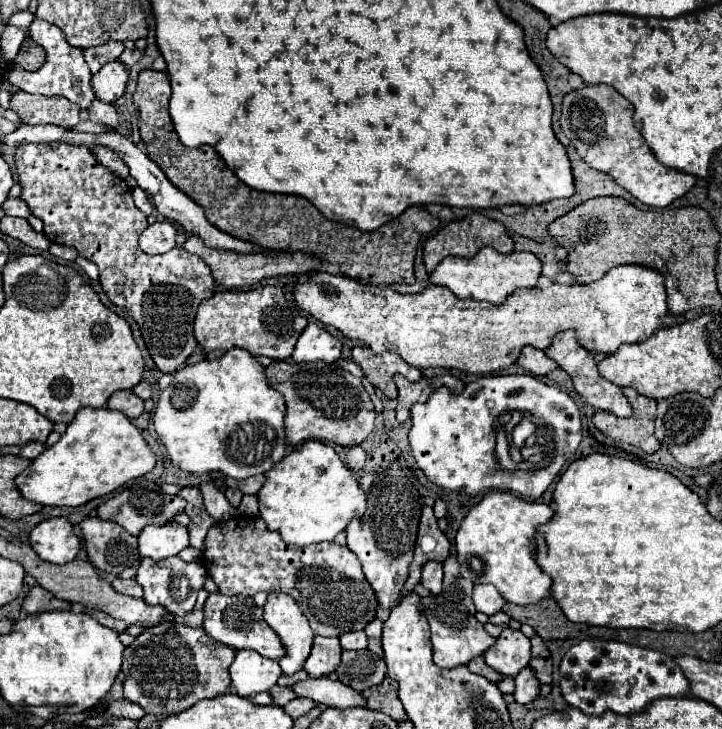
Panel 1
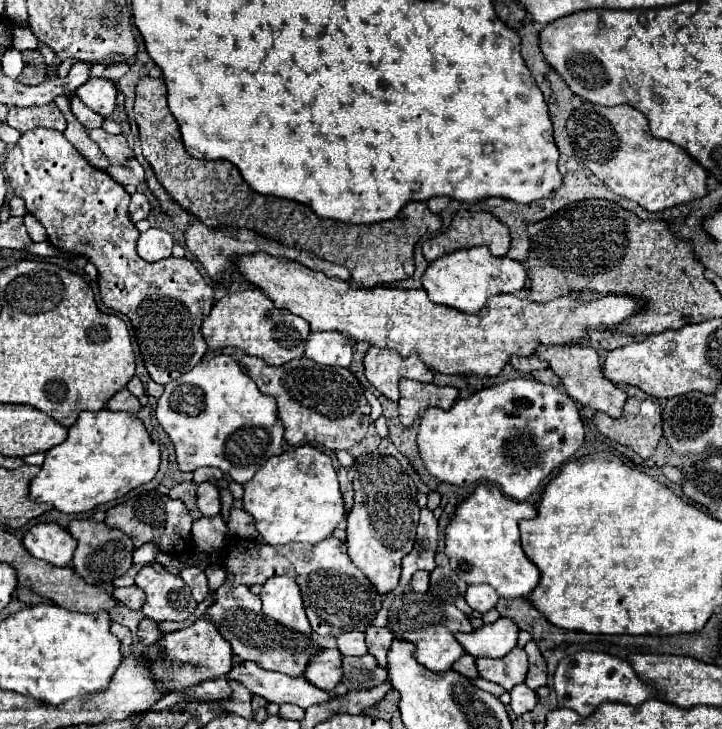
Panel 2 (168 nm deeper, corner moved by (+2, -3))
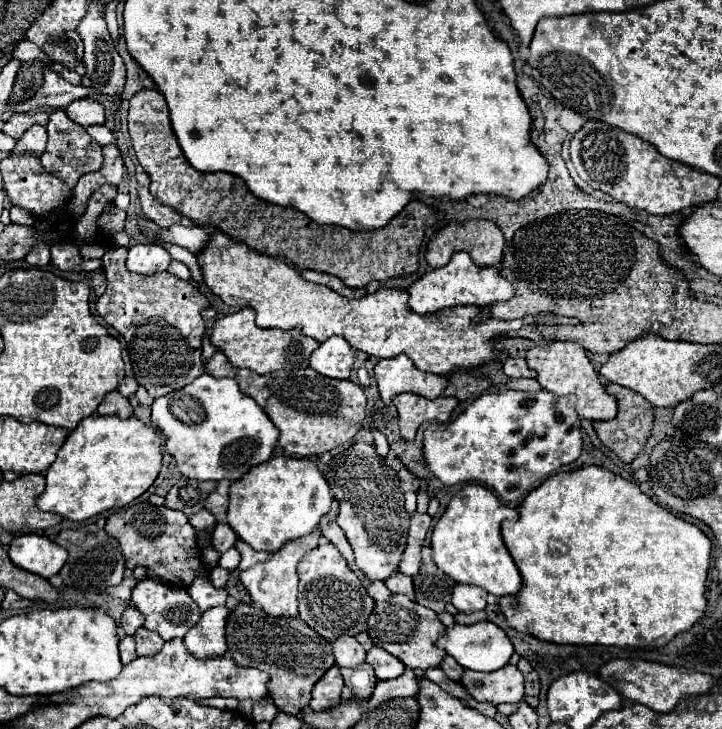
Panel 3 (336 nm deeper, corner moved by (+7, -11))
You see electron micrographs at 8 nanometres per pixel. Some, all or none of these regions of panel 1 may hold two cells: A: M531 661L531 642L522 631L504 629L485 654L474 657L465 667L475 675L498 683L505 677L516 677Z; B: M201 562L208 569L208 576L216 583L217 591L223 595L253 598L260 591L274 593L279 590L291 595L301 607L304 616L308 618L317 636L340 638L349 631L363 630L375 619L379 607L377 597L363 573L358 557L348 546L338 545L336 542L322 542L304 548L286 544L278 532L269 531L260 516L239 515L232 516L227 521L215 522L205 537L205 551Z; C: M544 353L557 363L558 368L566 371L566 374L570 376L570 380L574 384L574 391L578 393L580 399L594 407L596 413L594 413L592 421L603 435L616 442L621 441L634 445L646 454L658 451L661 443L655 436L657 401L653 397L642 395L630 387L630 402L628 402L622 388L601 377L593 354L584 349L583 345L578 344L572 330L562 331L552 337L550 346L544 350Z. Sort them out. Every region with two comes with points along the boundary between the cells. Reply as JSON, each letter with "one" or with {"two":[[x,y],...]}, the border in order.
{"A":{"two":[[482,656],[492,667],[503,677]]},"B":"one","C":{"two":[[629,402],[631,412],[627,416],[621,417],[608,410],[596,410]]}}

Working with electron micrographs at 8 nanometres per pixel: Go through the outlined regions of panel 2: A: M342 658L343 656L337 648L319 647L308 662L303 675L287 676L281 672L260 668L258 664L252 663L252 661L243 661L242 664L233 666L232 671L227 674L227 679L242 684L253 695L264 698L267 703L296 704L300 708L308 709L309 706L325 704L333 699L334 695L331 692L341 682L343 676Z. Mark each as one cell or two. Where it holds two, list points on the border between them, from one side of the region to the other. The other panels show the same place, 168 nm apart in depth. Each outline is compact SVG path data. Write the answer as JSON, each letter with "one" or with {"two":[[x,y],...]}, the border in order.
{"A":{"two":[[303,674],[311,683],[330,692]]}}

